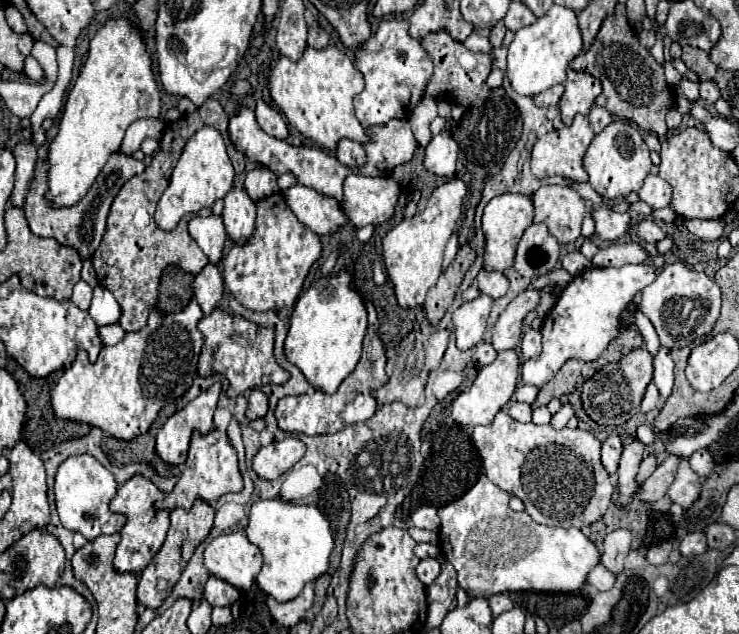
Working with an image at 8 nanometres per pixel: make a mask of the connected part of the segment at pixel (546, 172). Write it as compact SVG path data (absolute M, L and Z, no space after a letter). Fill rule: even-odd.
M577 114L571 126L565 126L561 130L553 130L545 136L541 136L531 152L531 170L537 178L543 176L565 176L575 182L587 182L587 172L583 170L583 154L587 152L591 140L595 138L595 132L587 120L587 116Z

